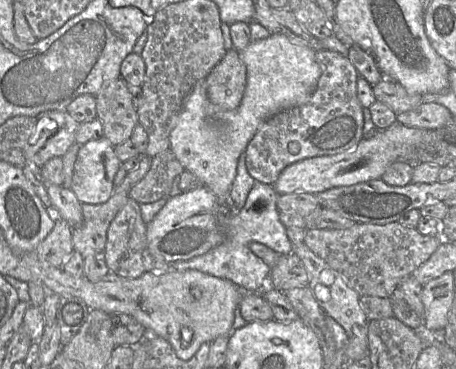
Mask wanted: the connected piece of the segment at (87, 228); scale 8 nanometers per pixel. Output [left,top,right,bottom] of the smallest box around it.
[72,156,151,259]

